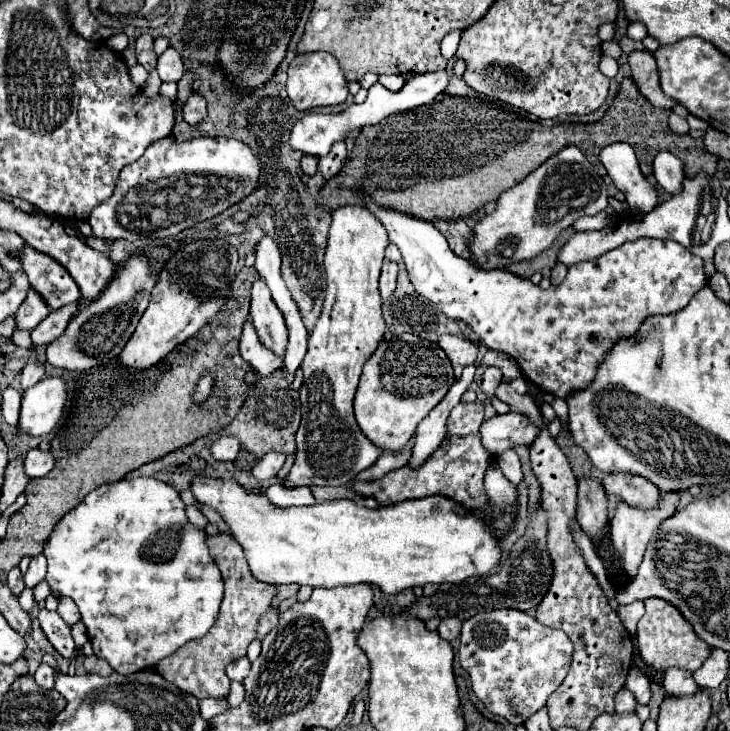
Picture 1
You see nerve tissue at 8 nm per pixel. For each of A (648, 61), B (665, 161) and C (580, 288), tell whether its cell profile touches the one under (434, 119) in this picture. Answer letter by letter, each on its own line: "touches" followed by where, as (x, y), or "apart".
A: touches (646, 98)
B: touches (671, 154)
C: touches (391, 207)

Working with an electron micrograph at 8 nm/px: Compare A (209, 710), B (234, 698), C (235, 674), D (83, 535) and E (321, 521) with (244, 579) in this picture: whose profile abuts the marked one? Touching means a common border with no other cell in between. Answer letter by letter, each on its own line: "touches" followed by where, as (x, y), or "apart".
A: touches (212, 698)
B: touches (228, 689)
C: touches (231, 662)
D: touches (218, 608)
E: touches (248, 564)

